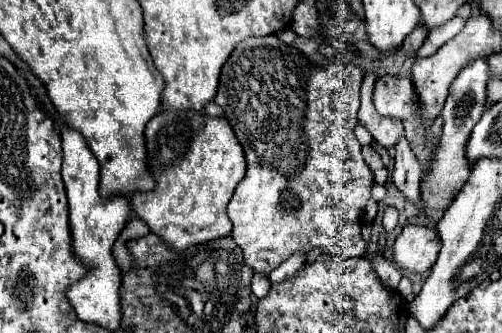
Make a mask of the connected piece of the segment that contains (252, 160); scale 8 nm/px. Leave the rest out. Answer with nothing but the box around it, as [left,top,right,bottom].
[215,35,375,275]

